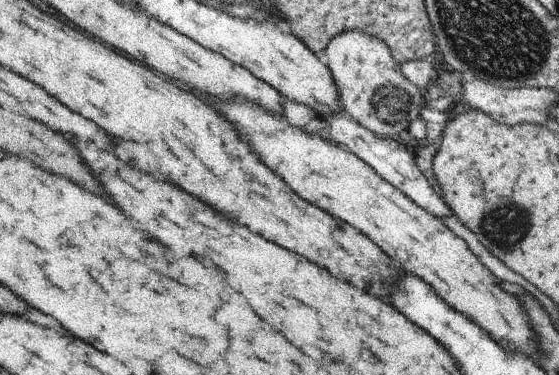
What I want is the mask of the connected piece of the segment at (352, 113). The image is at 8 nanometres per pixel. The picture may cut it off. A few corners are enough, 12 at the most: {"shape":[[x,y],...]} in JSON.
{"shape":[[378,36],[325,47],[345,113],[397,138],[426,91]]}

